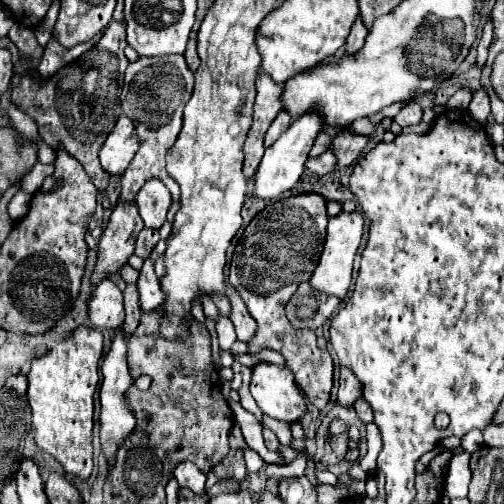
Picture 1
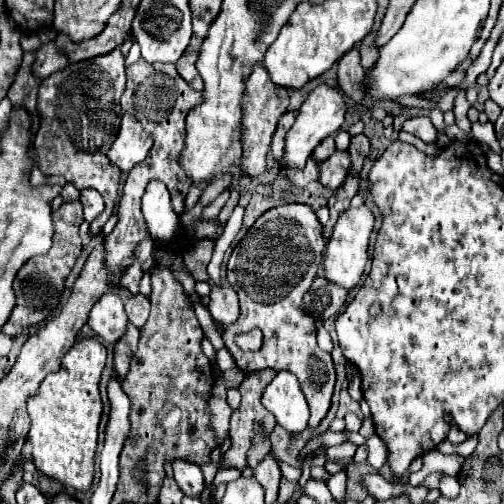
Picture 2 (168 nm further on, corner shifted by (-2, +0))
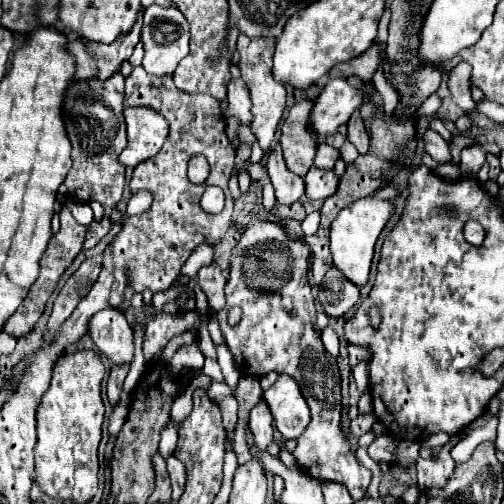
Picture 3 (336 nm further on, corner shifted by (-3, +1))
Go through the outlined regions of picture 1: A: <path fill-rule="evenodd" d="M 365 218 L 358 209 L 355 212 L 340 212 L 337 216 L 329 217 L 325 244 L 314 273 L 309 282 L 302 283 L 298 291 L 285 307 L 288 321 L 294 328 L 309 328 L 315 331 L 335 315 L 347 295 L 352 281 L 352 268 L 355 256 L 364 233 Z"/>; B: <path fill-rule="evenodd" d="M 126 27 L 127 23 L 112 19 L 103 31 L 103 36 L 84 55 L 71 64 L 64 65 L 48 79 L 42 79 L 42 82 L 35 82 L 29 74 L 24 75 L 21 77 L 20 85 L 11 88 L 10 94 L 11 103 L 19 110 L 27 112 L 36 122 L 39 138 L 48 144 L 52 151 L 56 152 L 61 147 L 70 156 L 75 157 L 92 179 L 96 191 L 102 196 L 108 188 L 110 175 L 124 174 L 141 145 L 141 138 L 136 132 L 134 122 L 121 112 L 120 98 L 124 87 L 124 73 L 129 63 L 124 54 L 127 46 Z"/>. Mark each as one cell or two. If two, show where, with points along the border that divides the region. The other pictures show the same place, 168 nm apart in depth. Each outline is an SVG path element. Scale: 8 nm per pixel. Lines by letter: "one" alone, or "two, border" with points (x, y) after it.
A: two, border (308, 283), (325, 292), (341, 299)
B: two, border (122, 114), (116, 120), (98, 153), (99, 163), (111, 174)

